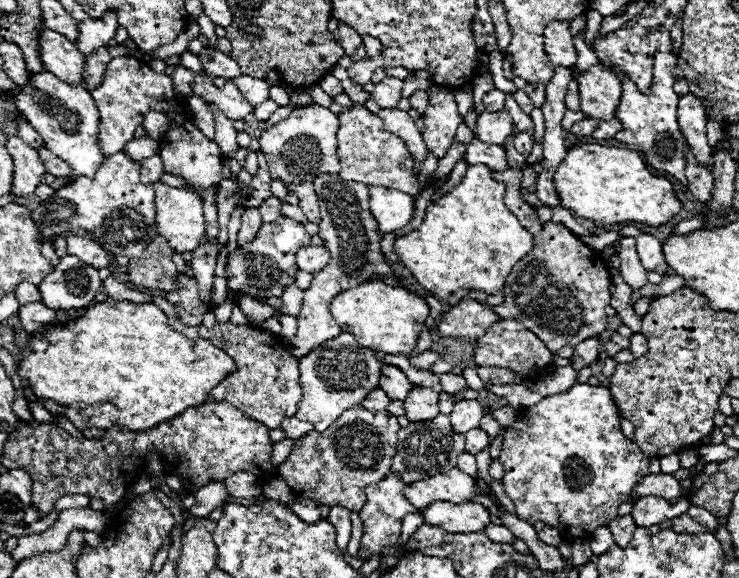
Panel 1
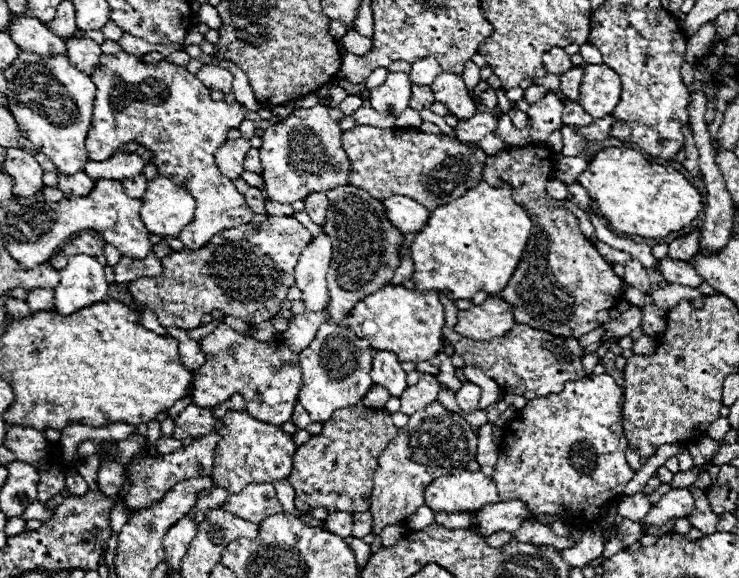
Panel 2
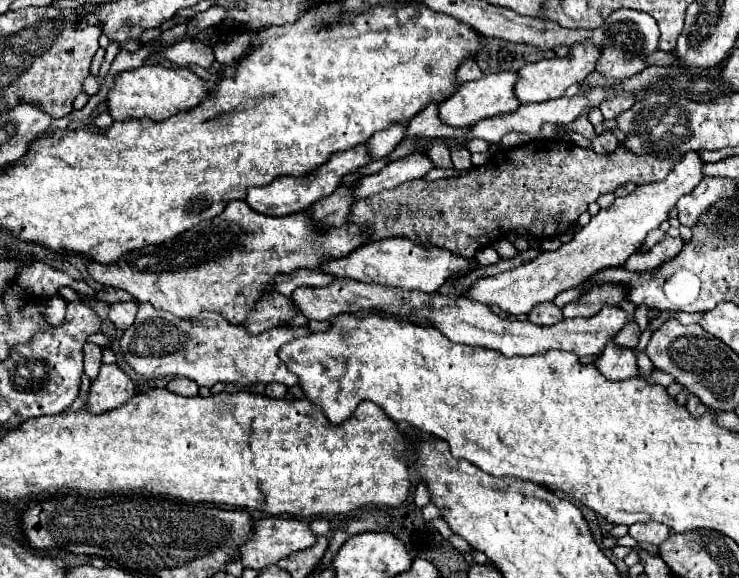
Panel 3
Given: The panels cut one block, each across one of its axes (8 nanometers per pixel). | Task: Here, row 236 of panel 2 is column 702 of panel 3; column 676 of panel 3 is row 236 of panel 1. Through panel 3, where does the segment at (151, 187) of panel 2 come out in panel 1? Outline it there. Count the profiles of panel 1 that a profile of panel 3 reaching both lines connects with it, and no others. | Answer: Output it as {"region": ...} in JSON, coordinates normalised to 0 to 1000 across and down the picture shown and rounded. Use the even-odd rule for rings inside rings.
{"region":[[[219,315],[206,318],[206,325],[211,332],[211,398],[214,398],[214,405],[222,408],[238,436],[244,436],[244,439],[260,436],[271,422],[271,412],[279,398],[279,384],[276,384],[276,370],[273,370],[273,346],[254,329],[233,325]]]}

